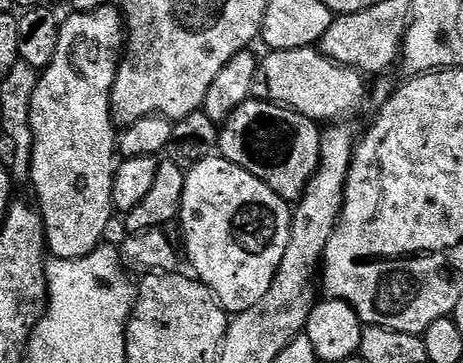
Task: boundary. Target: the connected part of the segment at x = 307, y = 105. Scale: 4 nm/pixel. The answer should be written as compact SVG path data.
M316 46L269 51L260 56L253 82L252 98L290 107L318 125L345 121L365 103L366 76L360 71L332 63Z

